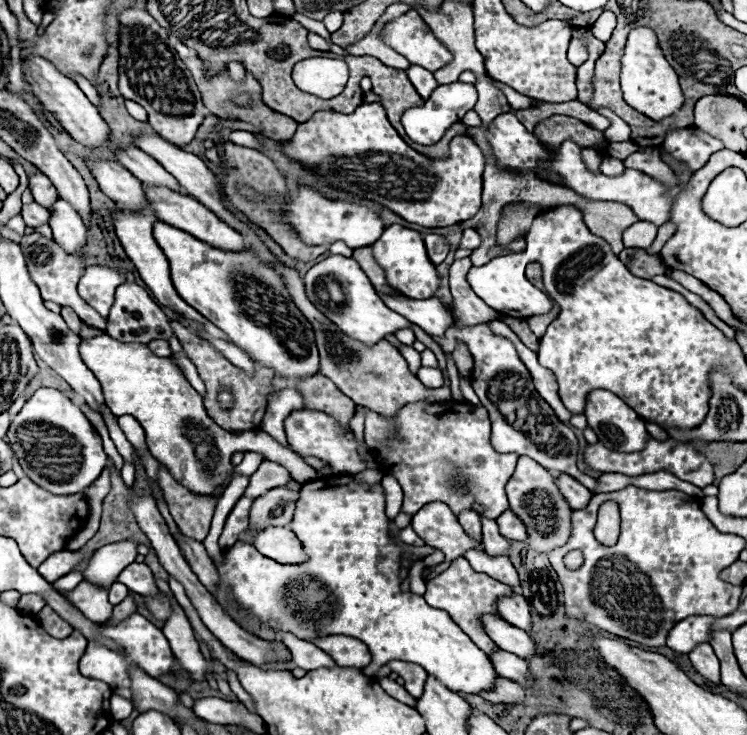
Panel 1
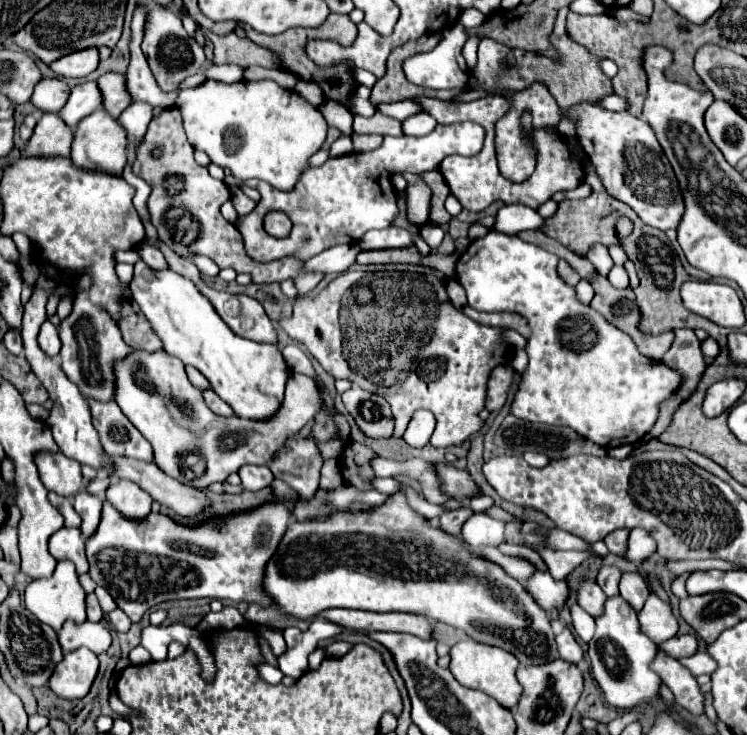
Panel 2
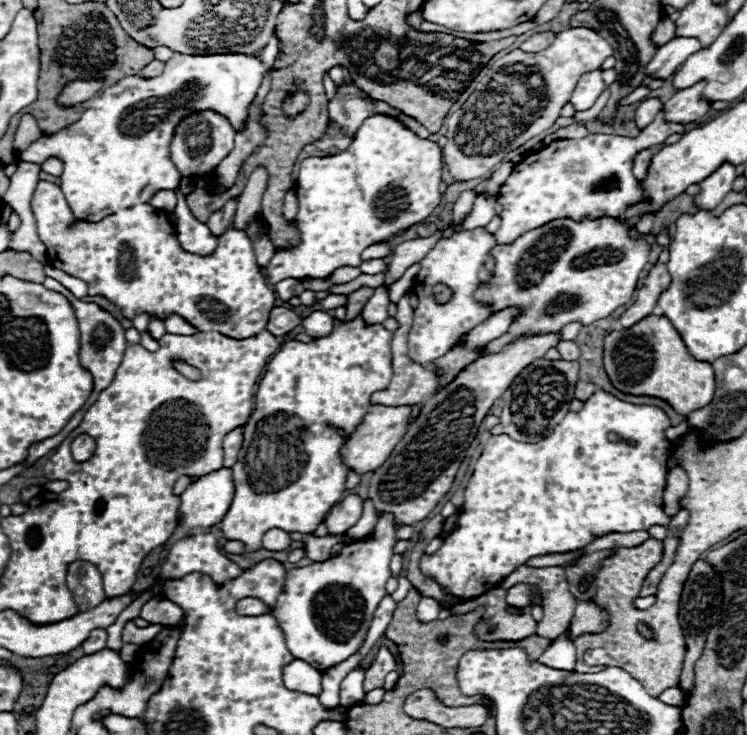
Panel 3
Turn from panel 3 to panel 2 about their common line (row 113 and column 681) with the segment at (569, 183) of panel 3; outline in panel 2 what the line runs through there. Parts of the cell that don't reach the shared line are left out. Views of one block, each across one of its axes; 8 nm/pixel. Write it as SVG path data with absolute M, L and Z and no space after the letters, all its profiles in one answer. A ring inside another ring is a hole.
M700 650L690 658L682 658L680 664L684 664L694 676L700 676L700 674L708 674L710 676L716 670L716 660L706 650Z

